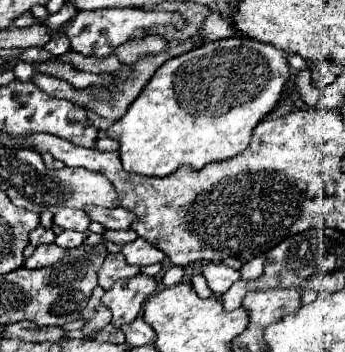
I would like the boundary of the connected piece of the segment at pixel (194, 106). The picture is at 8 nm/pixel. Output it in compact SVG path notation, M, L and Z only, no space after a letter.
M225 38L207 42L201 48L171 58L161 68L157 68L143 92L129 106L127 114L107 130L107 136L119 142L119 158L125 172L141 176L169 176L179 166L191 166L199 170L205 164L229 160L249 146L253 126L275 108L287 80L287 52L277 50L271 44L251 38Z

